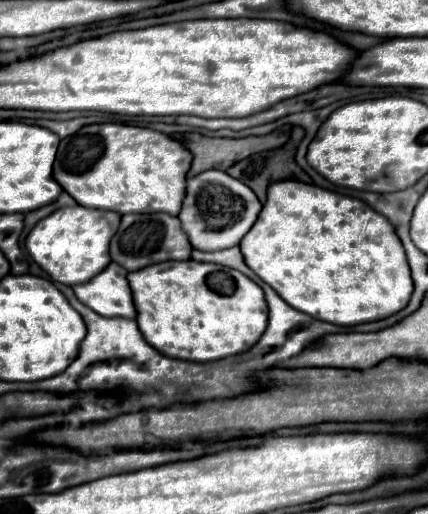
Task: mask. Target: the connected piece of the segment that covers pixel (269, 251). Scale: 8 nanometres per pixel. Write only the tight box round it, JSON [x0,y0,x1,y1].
[240,180,412,326]

